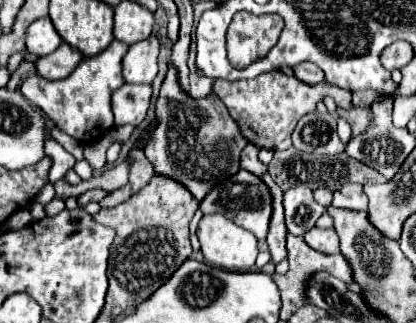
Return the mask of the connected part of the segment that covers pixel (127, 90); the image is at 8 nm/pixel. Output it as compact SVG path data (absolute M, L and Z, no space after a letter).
M122 85L112 95L112 111L116 117L116 125L140 125L146 119L148 107L152 99L150 85Z

